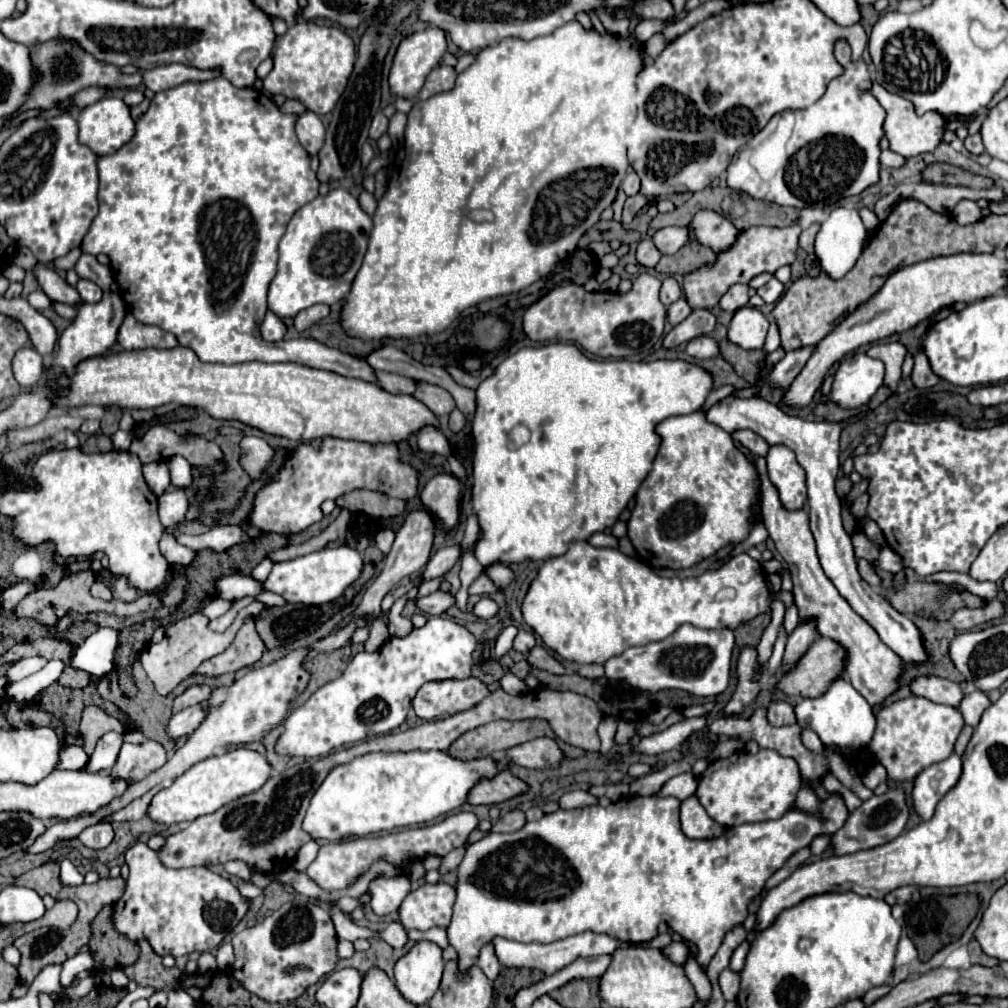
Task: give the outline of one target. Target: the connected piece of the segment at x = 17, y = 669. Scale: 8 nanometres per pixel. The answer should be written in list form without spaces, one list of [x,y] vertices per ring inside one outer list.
[[[32,656],[32,658],[22,658],[22,660],[18,660],[18,662],[14,662],[10,668],[8,668],[8,678],[10,678],[10,682],[16,682],[16,680],[22,680],[22,678],[26,678],[26,676],[30,676],[30,674],[34,674],[34,672],[38,672],[40,668],[44,668],[44,664],[46,664],[48,660],[46,658],[42,658],[42,656]]]

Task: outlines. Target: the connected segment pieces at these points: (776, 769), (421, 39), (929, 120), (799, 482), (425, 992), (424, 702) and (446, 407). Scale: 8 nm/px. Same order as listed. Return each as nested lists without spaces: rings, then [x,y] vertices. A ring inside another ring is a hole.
[[[758,750],[758,754],[736,752],[728,758],[712,762],[698,778],[698,800],[712,820],[730,828],[746,822],[764,822],[784,816],[802,786],[798,764],[774,750]]]
[[[426,28],[422,32],[414,32],[412,36],[406,36],[396,54],[394,54],[394,60],[392,60],[392,68],[390,68],[390,74],[388,74],[388,84],[390,84],[390,92],[394,96],[400,96],[400,98],[416,98],[426,76],[430,74],[432,68],[436,68],[440,62],[442,62],[442,56],[446,52],[446,34],[438,28]]]
[[[872,80],[872,86],[870,86],[870,92],[872,96],[882,104],[882,108],[886,110],[886,120],[884,120],[884,136],[888,138],[890,142],[890,150],[904,156],[904,158],[910,158],[910,156],[918,156],[922,152],[930,152],[938,146],[940,142],[940,134],[944,130],[944,118],[938,114],[938,112],[926,112],[924,116],[916,116],[914,112],[914,104],[910,100],[904,100],[902,96],[896,96],[896,94],[890,94],[888,90],[884,90],[880,84],[876,84]]]
[[[770,446],[766,456],[768,478],[778,490],[786,510],[800,510],[806,502],[806,472],[796,462],[796,456],[786,446]]]
[[[428,940],[416,942],[394,966],[394,982],[406,1000],[426,1004],[440,986],[442,948]]]
[[[478,678],[428,682],[418,690],[412,706],[418,718],[434,720],[474,708],[486,696],[490,696],[490,690]]]
[[[416,382],[416,390],[414,390],[412,396],[416,400],[420,400],[422,404],[426,404],[436,416],[450,414],[454,410],[454,406],[456,406],[452,396],[444,388],[428,384],[428,382]]]

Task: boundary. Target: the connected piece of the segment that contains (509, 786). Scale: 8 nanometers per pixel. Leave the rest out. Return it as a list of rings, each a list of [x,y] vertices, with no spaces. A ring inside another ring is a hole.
[[[508,770],[498,772],[494,778],[488,780],[480,780],[480,784],[472,786],[472,792],[468,792],[468,804],[498,804],[504,802],[512,796],[518,796],[522,792],[526,792],[526,784],[512,776]]]

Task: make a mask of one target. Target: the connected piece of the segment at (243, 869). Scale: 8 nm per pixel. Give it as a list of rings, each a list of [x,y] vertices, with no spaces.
[[[234,860],[234,862],[226,862],[226,864],[222,864],[224,866],[224,870],[228,872],[228,874],[234,874],[234,876],[238,876],[238,878],[242,878],[242,880],[250,880],[250,870],[248,870],[248,866],[244,864],[244,862],[238,862],[238,860]]]

